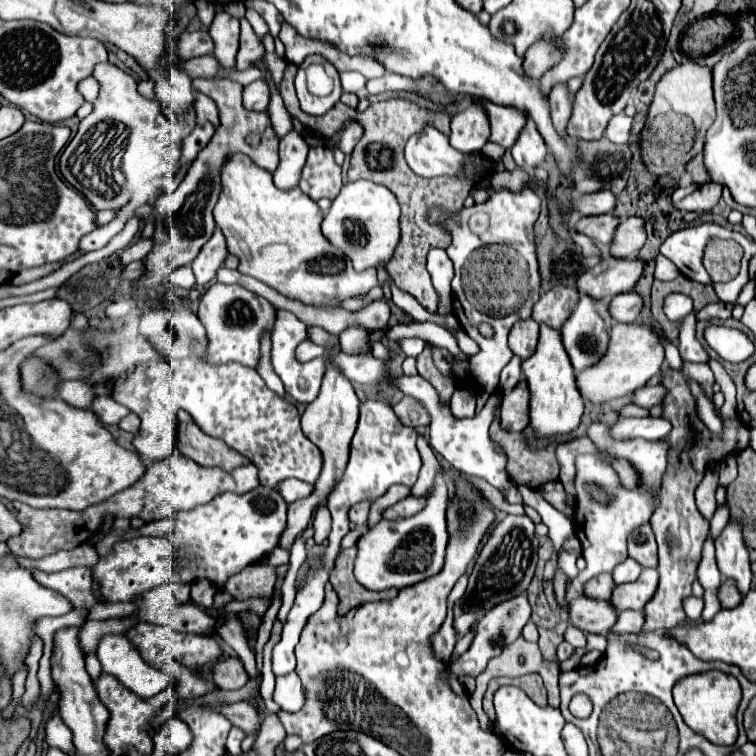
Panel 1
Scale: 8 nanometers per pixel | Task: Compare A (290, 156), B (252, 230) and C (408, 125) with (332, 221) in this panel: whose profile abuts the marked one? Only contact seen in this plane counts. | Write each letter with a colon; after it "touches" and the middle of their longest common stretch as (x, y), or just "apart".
A: apart
B: touches (340, 251)
C: touches (399, 207)

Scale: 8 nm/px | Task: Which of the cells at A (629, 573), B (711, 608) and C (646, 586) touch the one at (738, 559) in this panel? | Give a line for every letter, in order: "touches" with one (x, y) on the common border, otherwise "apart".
A: apart
B: touches (716, 561)
C: apart

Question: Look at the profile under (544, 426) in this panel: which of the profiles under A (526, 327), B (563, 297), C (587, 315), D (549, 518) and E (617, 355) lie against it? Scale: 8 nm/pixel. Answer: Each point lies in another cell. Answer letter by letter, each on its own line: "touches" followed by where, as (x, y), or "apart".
A: touches (536, 345)
B: touches (549, 326)
C: touches (566, 352)
D: apart
E: touches (578, 389)

